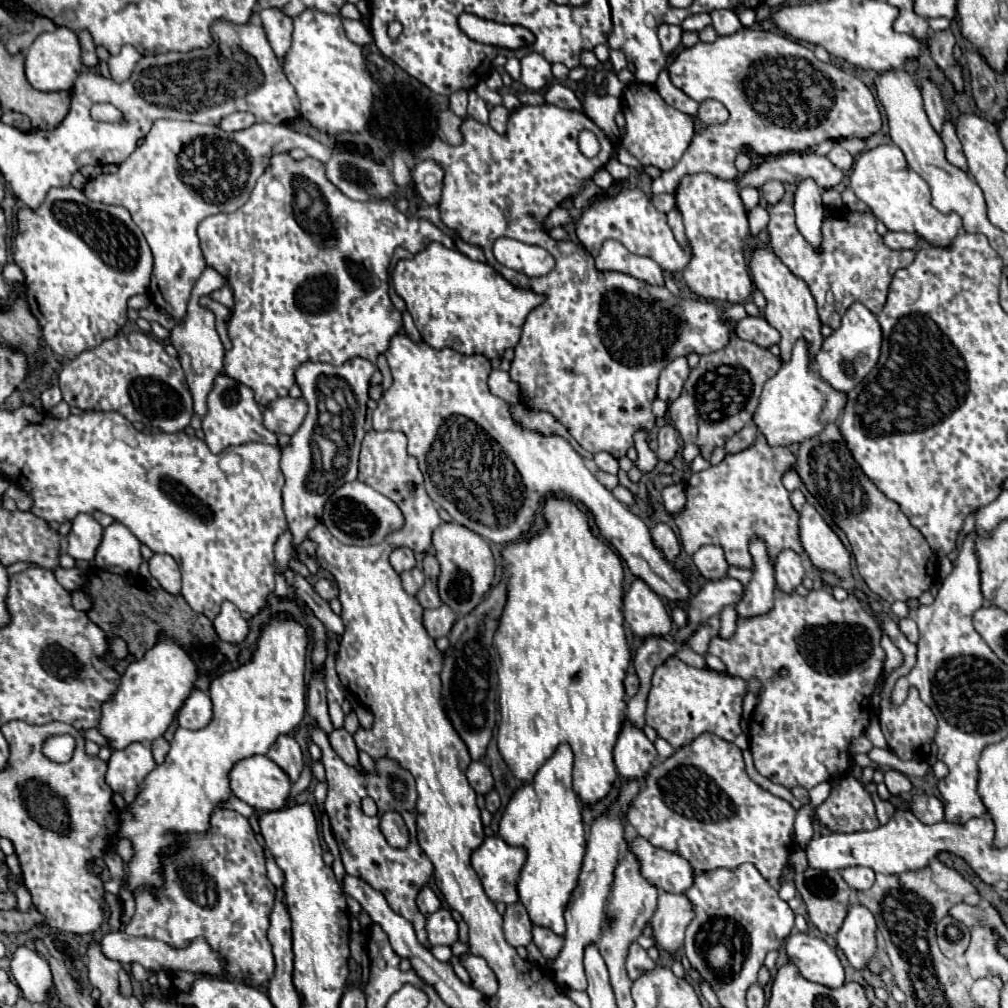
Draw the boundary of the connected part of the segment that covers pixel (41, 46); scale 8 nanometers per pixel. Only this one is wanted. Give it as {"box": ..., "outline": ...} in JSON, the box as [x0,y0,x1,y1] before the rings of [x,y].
{"box":[25,27,81,91],"outline":[[[57,27],[51,33],[41,33],[25,55],[25,75],[27,81],[39,91],[71,91],[77,75],[81,73],[81,49],[75,31],[67,27]]]}

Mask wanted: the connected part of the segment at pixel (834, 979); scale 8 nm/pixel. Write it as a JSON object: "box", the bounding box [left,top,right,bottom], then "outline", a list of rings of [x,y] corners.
{"box":[787,933,845,989],"outline":[[[791,933],[787,939],[787,955],[799,973],[813,983],[839,989],[845,983],[843,965],[833,947],[823,939],[807,933]]]}

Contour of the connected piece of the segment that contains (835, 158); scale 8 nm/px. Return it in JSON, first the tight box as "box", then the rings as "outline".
{"box":[829,145,853,171],"outline":[[[835,145],[831,151],[829,151],[829,161],[833,165],[837,165],[841,171],[849,171],[851,165],[853,165],[853,155],[849,151],[845,151],[841,145]]]}

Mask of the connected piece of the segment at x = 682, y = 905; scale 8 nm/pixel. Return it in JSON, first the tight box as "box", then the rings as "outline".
{"box":[651,893,695,953],"outline":[[[659,893],[659,907],[651,919],[653,939],[661,949],[675,953],[683,943],[685,927],[695,917],[691,901],[685,893]]]}

